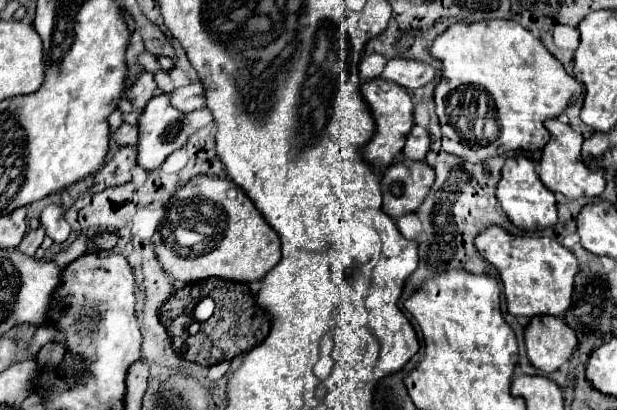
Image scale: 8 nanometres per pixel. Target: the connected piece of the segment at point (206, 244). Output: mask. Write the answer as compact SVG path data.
M194 177L174 197L152 237L156 257L176 281L194 283L210 277L260 281L280 261L280 237L266 223L246 191L228 177Z

